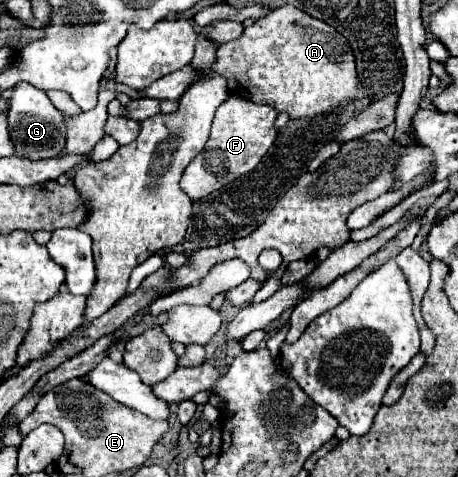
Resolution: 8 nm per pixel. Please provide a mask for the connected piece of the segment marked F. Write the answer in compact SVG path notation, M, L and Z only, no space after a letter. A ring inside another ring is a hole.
M230 96L216 110L210 140L206 142L206 148L184 170L180 188L192 200L198 200L222 188L224 184L236 180L238 176L254 170L260 158L268 152L268 148L276 140L276 134L278 134L274 128L276 116L278 112L272 106L258 106L252 100L244 100L242 96Z

